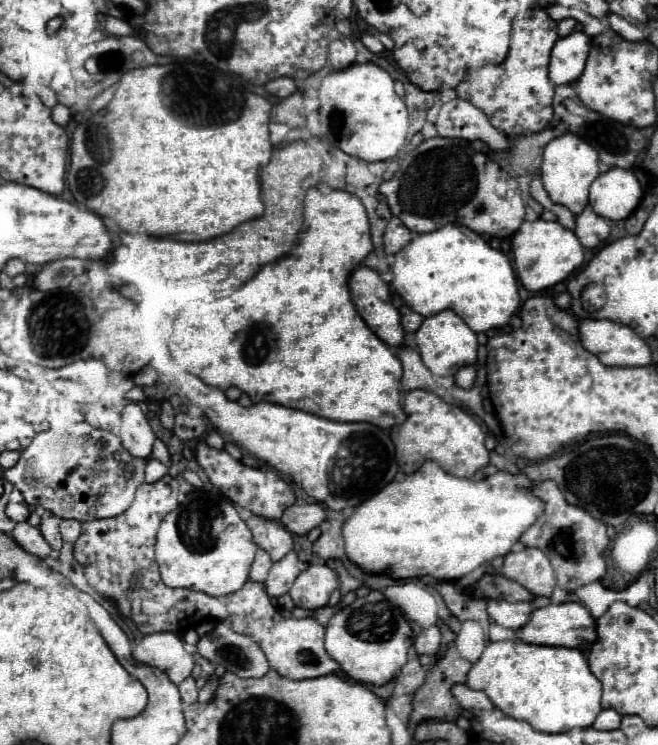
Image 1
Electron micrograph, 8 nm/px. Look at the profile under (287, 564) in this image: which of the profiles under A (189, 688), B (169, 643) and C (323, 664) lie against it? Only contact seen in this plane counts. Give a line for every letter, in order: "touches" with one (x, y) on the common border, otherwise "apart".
A: apart
B: apart
C: touches (267, 592)

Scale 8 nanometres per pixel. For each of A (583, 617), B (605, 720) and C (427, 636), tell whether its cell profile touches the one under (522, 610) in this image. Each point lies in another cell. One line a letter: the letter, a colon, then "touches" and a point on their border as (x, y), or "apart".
A: touches (525, 621)
B: apart
C: apart

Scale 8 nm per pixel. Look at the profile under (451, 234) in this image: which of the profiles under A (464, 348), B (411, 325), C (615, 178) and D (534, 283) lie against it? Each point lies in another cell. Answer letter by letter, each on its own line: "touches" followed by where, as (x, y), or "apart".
A: touches (456, 315)
B: touches (414, 310)
C: apart
D: touches (515, 271)

